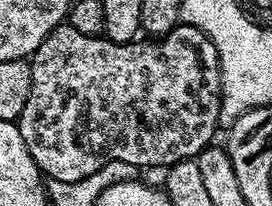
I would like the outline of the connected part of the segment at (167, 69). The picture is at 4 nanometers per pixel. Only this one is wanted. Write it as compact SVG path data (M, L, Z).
M181 22L167 35L157 38L152 43L115 43L99 35L87 35L78 33L78 29L61 25L53 29L38 45L38 49L30 56L32 80L30 81L30 97L26 97L26 109L22 109L18 126L22 133L22 141L26 141L26 149L30 157L38 165L41 176L58 181L80 181L90 176L98 169L102 169L110 161L126 161L137 169L144 167L161 167L167 169L173 163L180 163L183 159L195 159L201 151L213 142L216 135L216 127L221 126L220 121L220 62L218 61L218 49L214 49L214 41L202 33L202 29L192 27L189 23Z

